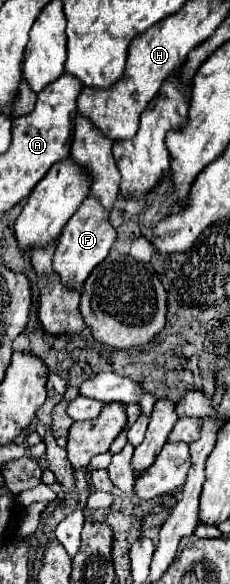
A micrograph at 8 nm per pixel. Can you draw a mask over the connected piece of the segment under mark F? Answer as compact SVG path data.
M86 197L78 211L64 225L54 251L54 271L60 275L62 285L72 291L80 291L92 269L106 259L114 239L116 231L108 221L108 213L104 213L102 205L94 197Z

